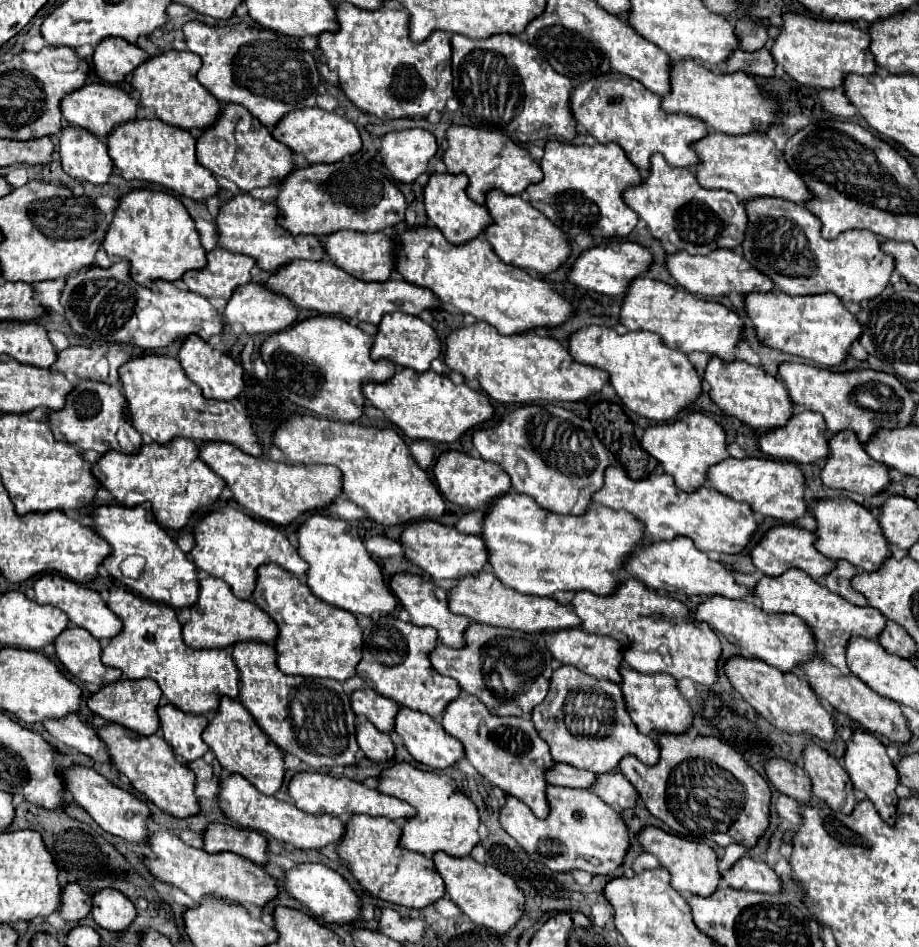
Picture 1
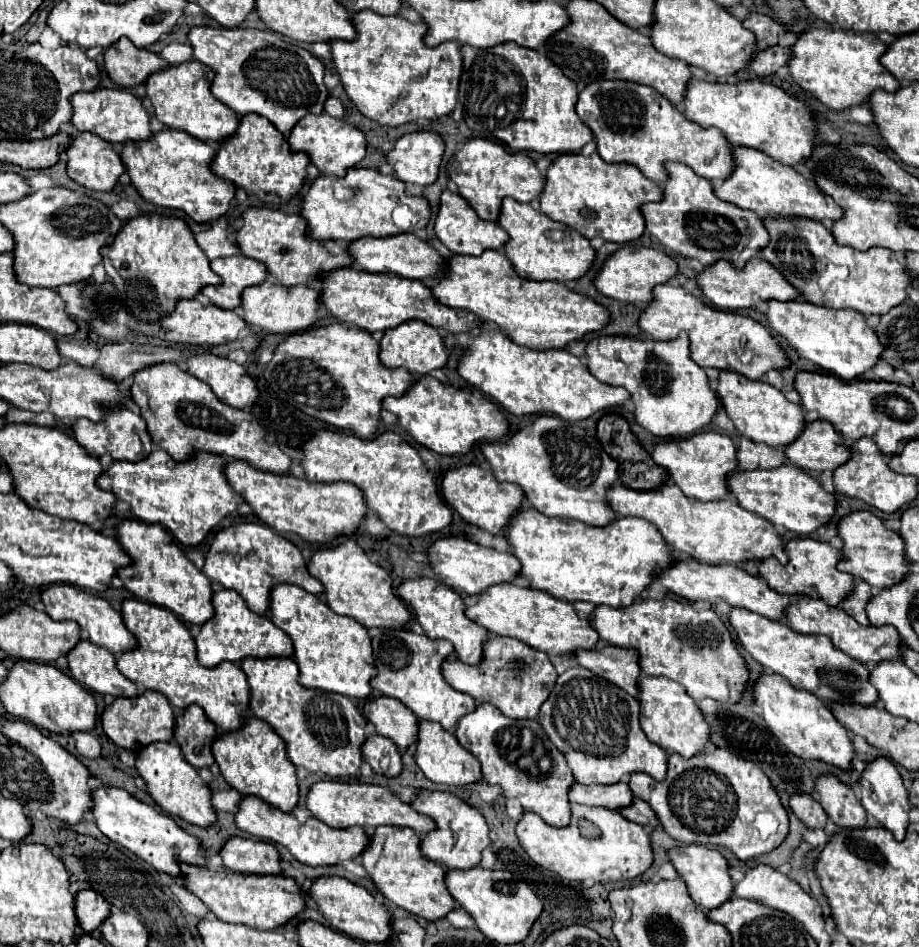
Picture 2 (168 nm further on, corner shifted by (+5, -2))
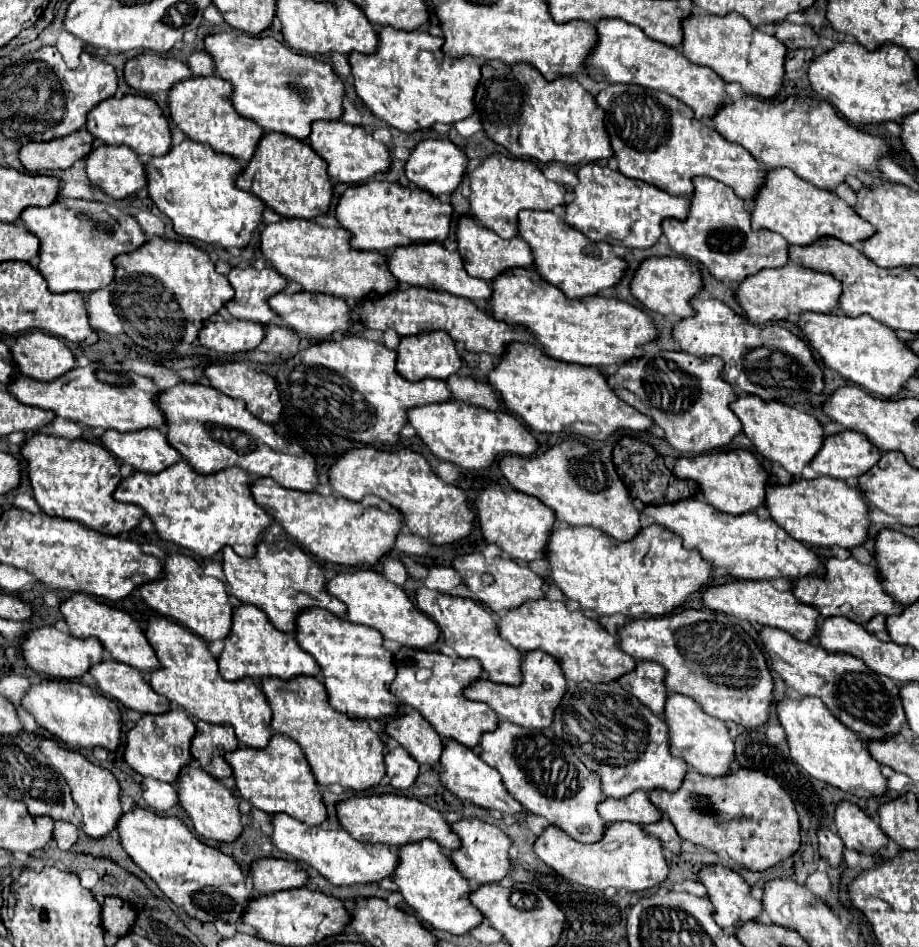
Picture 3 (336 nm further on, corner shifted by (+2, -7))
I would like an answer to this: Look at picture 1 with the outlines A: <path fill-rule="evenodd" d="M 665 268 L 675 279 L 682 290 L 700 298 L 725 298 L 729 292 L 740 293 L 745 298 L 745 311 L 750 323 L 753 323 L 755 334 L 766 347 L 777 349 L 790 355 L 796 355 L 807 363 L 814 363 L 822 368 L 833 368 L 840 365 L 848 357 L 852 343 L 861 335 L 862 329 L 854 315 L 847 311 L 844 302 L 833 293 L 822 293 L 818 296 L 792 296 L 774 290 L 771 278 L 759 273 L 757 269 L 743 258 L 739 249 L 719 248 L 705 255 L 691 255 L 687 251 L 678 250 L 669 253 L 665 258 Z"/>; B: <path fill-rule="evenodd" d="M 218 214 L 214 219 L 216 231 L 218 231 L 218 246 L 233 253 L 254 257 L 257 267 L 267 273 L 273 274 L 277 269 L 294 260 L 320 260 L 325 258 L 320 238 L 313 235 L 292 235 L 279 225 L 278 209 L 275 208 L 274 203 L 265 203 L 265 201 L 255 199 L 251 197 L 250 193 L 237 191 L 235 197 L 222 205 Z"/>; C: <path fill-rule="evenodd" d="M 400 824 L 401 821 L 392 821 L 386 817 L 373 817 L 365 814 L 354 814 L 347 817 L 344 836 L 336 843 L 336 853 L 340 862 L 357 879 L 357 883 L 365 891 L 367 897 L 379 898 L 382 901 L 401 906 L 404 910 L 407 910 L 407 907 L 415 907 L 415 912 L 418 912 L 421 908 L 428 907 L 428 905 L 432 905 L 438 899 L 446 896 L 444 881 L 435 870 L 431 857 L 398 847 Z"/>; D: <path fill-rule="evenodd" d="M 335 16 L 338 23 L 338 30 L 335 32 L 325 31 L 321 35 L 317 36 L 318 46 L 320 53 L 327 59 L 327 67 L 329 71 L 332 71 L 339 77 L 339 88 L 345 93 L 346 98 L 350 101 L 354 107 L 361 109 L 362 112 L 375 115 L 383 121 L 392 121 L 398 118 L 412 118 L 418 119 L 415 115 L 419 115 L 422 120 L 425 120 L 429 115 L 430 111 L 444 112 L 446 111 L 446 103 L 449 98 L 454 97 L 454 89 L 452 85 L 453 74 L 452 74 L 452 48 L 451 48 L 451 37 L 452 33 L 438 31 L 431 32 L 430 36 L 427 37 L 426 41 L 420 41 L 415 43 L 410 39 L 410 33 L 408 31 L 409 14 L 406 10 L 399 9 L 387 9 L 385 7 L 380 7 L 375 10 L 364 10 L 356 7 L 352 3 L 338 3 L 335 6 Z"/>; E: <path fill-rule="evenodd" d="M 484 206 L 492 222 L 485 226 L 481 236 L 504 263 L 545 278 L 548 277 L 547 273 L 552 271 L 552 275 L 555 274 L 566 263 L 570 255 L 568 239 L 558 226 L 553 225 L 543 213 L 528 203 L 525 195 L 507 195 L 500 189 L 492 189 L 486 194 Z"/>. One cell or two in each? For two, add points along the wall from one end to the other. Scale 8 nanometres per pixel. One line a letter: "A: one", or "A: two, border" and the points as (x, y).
A: two, border (773, 290), (751, 291), (744, 296)
B: one
C: one
D: one
E: one

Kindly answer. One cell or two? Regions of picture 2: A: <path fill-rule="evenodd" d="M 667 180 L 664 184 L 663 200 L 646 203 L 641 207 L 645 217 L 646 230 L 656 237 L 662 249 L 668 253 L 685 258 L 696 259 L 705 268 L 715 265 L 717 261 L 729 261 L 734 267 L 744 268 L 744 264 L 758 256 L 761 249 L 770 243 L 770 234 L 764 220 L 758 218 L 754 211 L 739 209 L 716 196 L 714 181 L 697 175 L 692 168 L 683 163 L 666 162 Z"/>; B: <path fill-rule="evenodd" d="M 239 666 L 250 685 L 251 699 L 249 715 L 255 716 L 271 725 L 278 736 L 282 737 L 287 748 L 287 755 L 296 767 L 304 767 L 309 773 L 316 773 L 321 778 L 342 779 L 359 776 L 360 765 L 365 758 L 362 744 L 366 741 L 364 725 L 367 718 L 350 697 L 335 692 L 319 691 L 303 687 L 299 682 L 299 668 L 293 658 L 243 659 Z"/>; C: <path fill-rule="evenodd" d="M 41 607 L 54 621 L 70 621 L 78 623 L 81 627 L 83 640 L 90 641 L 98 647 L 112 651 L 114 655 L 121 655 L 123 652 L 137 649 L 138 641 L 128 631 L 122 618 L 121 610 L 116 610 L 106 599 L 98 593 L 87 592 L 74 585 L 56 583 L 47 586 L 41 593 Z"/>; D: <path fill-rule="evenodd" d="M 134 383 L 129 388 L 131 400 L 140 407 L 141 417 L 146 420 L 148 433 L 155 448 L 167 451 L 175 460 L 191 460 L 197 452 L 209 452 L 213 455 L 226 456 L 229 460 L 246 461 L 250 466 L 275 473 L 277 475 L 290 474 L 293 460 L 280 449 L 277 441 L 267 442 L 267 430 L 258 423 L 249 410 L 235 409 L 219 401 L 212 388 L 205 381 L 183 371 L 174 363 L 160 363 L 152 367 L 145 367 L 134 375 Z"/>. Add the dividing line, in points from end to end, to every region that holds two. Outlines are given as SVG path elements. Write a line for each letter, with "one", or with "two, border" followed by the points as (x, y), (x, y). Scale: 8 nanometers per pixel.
A: one
B: one
C: one
D: one

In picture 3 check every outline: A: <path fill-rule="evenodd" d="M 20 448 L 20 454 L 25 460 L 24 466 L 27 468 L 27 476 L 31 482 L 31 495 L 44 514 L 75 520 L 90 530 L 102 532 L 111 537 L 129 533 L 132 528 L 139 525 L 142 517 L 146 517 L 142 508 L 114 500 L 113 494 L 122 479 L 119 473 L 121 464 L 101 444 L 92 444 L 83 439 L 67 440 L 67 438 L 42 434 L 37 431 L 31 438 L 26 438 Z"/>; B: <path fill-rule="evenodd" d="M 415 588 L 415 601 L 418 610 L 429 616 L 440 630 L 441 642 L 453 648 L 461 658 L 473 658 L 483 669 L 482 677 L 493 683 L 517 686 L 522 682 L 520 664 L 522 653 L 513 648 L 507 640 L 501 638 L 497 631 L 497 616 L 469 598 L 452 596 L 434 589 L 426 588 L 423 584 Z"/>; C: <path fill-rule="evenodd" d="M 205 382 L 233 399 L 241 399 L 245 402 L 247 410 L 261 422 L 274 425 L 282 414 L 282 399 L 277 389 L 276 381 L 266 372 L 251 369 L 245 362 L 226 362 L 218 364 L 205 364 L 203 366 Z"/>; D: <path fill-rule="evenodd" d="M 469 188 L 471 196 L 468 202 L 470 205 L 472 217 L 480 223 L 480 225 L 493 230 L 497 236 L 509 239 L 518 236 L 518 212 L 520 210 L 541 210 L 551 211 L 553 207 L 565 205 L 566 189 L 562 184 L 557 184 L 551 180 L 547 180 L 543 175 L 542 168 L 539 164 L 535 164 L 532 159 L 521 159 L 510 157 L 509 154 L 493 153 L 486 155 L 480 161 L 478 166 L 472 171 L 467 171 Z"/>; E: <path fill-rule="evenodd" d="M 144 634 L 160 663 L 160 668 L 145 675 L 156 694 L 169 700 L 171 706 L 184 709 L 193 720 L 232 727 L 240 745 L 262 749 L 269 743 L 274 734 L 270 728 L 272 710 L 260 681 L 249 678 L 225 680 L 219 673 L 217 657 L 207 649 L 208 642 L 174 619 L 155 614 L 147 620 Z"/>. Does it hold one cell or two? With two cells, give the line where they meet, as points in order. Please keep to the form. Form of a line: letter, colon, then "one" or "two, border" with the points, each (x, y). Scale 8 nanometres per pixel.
A: one
B: one
C: one
D: one
E: one

